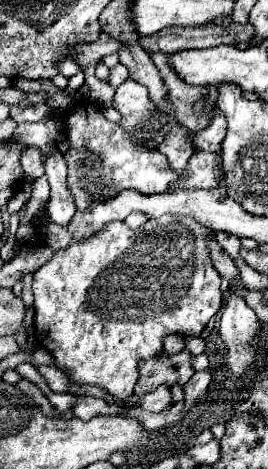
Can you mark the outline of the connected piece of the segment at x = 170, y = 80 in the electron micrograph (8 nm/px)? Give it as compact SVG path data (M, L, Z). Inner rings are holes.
M155 51L151 53L151 61L155 63L155 67L159 69L163 83L167 85L167 101L173 105L175 111L175 121L191 131L201 131L205 127L201 127L201 119L197 119L193 115L193 103L201 97L201 91L205 91L205 87L199 85L189 85L185 83L169 65L169 55Z

